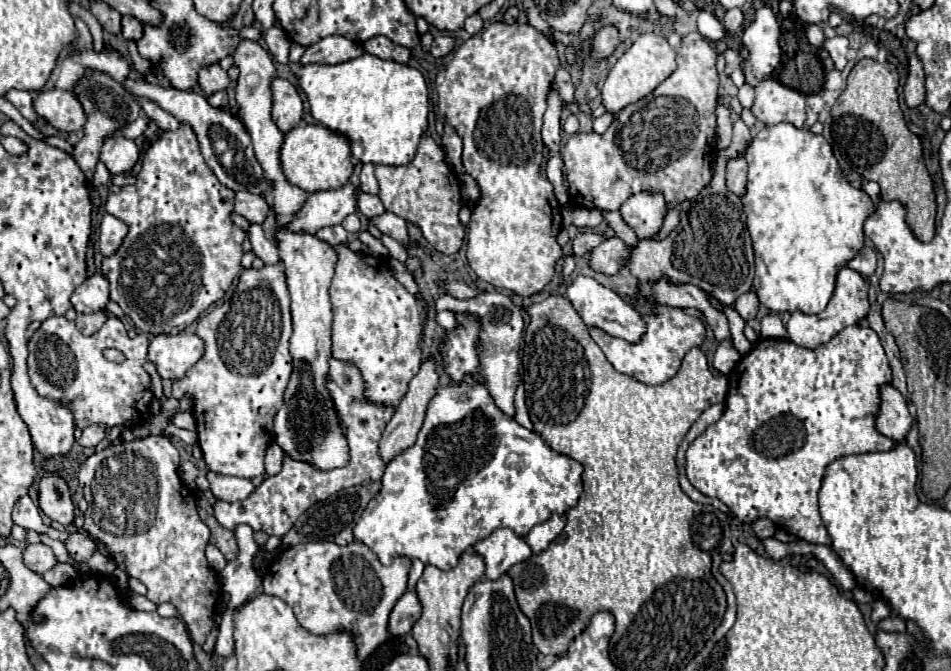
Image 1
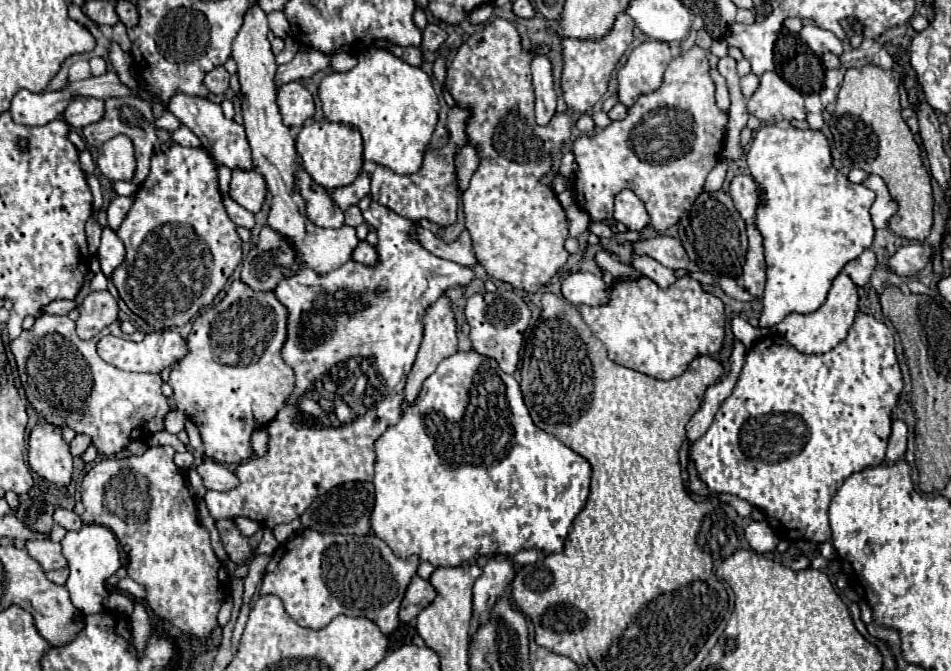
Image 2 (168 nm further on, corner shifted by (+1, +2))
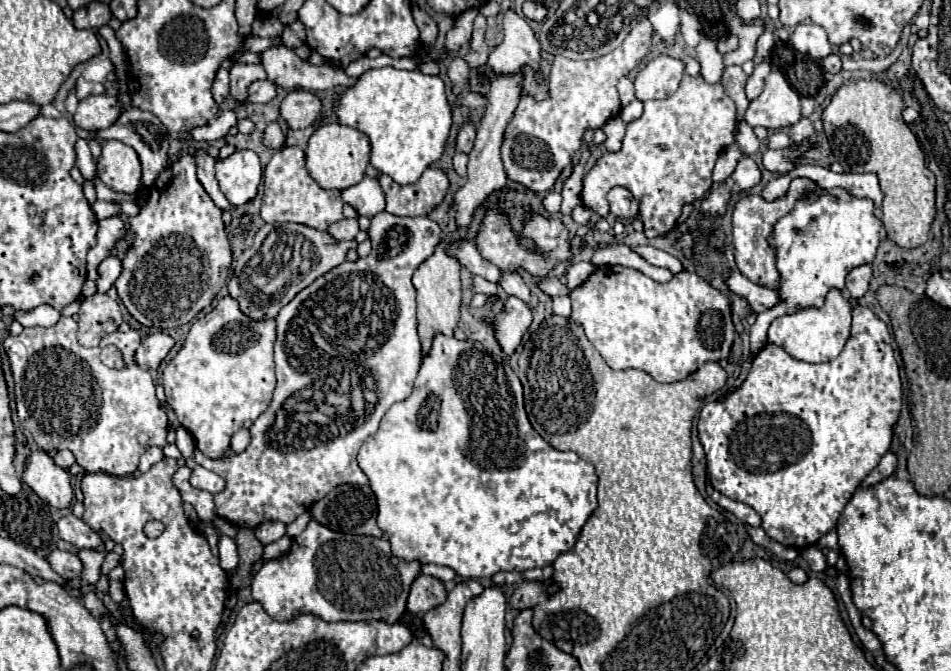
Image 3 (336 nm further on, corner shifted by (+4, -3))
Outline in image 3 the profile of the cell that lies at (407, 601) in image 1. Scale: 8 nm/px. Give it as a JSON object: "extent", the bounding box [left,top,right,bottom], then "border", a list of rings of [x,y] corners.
{"extent":[407,575,447,613],"border":[[[419,575],[413,585],[407,599],[407,609],[411,613],[425,613],[437,605],[441,605],[447,599],[447,589],[441,579]]]}

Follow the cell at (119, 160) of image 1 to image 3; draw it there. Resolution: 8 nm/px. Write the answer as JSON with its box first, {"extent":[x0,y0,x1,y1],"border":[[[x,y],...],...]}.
{"extent":[99,141,141,193],"border":[[[105,141],[101,145],[99,179],[115,193],[137,193],[141,187],[141,163],[133,147],[121,141]]]}

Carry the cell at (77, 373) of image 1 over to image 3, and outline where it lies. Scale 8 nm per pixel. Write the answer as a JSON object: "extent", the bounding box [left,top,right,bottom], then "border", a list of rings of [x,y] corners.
{"extent":[3,317,167,477],"border":[[[61,317],[53,327],[31,327],[31,329],[23,329],[21,335],[13,337],[9,335],[5,341],[3,341],[3,347],[5,347],[5,353],[9,357],[9,363],[11,363],[11,371],[13,371],[13,379],[15,379],[15,403],[17,403],[17,415],[21,419],[21,423],[31,431],[35,443],[39,445],[39,449],[43,451],[59,451],[59,449],[69,449],[73,455],[75,455],[75,461],[87,471],[87,473],[109,473],[109,475],[117,475],[117,477],[125,477],[125,475],[131,475],[137,471],[137,465],[139,465],[139,457],[149,449],[149,447],[165,447],[167,445],[167,415],[165,411],[161,409],[161,403],[159,399],[155,397],[155,383],[153,383],[153,377],[149,371],[141,371],[141,367],[135,363],[135,349],[139,347],[141,343],[141,335],[131,329],[127,333],[121,333],[121,331],[115,331],[113,333],[113,345],[117,349],[123,349],[123,363],[125,367],[121,371],[115,371],[115,369],[109,369],[107,365],[99,363],[99,347],[83,347],[77,343],[77,321],[73,317]]]}

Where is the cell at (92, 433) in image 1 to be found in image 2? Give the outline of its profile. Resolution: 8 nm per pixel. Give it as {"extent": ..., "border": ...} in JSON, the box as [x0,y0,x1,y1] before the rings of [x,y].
{"extent":[70,434,92,456],"border":[[[76,434],[76,438],[70,442],[72,456],[82,456],[90,444],[92,444],[92,438],[88,434]]]}

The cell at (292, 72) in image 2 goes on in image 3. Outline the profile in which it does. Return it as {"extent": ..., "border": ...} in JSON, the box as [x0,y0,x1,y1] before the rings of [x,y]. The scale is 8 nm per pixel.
{"extent":[247,79,275,103],"border":[[[265,79],[265,81],[253,81],[249,87],[247,87],[247,103],[267,103],[273,99],[275,95],[275,85]]]}

